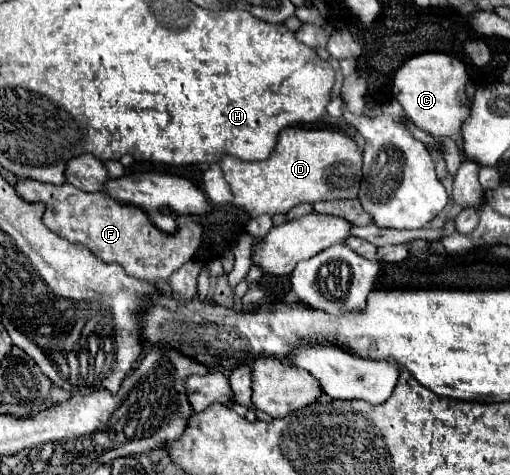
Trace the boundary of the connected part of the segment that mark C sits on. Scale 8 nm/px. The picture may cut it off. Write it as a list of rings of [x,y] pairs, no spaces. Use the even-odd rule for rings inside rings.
[[[422,52],[408,58],[392,78],[392,94],[404,108],[406,116],[420,130],[432,134],[434,138],[450,136],[462,148],[460,126],[470,114],[466,85],[469,82],[467,65],[452,54],[444,52]]]

